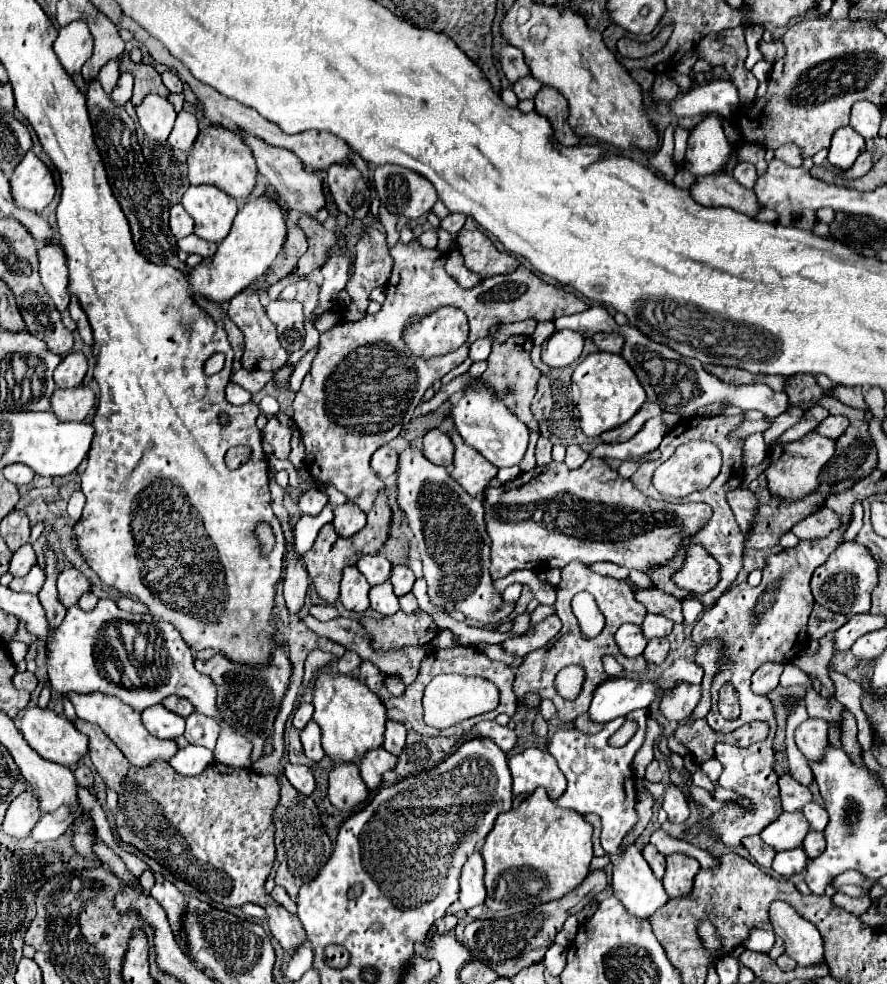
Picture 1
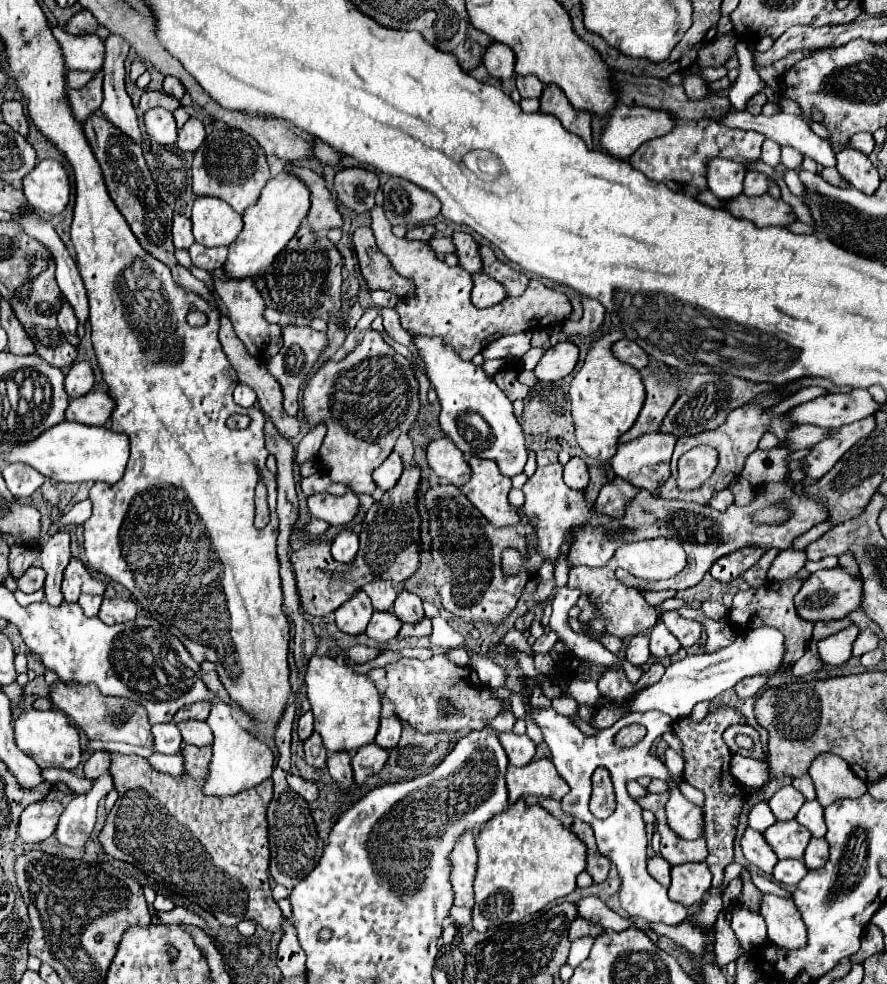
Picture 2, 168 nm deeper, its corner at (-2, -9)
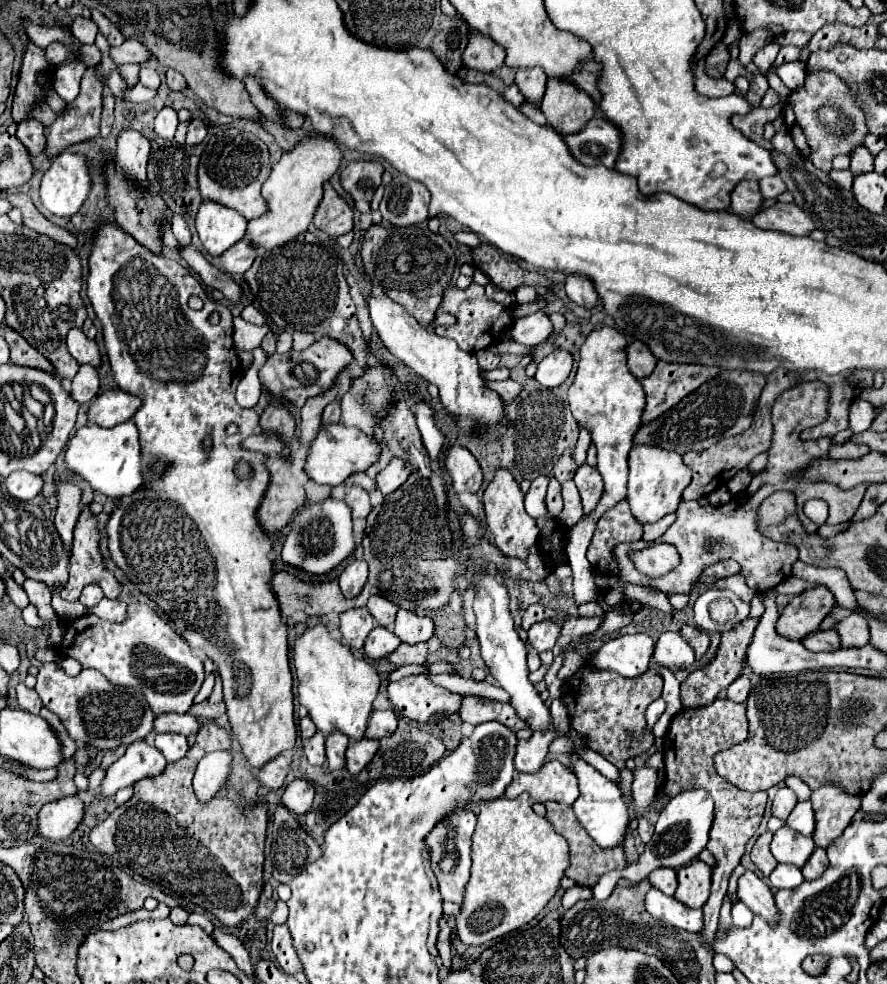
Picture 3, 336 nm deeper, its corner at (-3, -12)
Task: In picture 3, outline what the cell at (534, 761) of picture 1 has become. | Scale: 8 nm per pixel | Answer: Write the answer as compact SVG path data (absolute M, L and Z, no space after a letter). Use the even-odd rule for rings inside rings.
M548 761L536 773L518 773L506 787L504 795L508 799L516 799L524 791L538 803L558 801L572 805L578 797L578 783L566 765L560 761Z

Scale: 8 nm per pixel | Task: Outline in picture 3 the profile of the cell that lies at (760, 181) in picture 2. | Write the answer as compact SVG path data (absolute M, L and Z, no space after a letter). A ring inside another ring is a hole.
M778 175L776 177L764 177L758 181L758 185L760 185L760 193L764 199L776 199L782 191L786 191L786 185Z

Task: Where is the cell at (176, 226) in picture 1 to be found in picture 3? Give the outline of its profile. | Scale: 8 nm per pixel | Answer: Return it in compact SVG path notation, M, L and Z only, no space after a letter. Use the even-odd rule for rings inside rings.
M172 215L170 227L172 227L172 233L174 233L174 237L178 239L180 247L190 245L190 229L188 229L188 225L186 225L184 217L180 217L180 215Z

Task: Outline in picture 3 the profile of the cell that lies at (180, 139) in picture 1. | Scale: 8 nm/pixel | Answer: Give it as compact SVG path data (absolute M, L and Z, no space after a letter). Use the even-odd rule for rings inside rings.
M192 119L186 135L186 145L198 145L206 137L206 123L202 119Z

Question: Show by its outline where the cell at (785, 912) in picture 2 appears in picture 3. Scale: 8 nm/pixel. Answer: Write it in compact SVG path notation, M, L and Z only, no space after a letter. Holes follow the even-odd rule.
M746 871L738 881L738 899L758 917L768 921L772 927L780 921L774 891L752 871Z

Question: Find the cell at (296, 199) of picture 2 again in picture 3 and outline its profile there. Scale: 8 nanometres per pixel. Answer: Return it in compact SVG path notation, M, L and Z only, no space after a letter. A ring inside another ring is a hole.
M318 133L306 137L290 153L284 153L282 159L272 167L272 173L266 179L266 183L262 185L262 197L268 203L268 211L258 219L248 221L246 237L250 239L252 247L272 251L288 243L296 235L304 233L312 223L314 211L322 199L322 183L328 181L332 173L340 167L340 159L340 149Z

